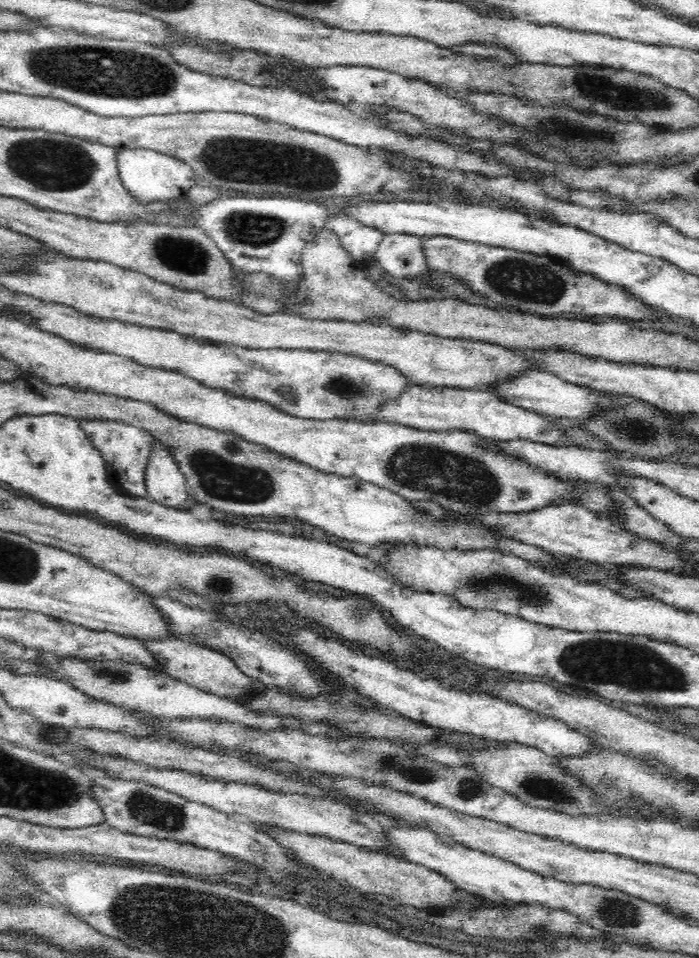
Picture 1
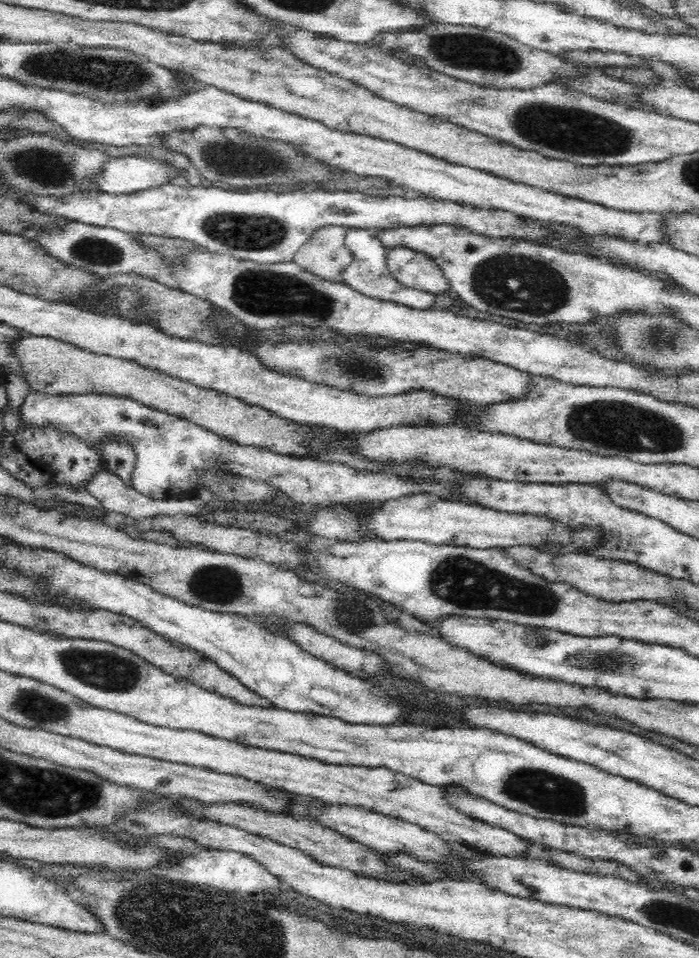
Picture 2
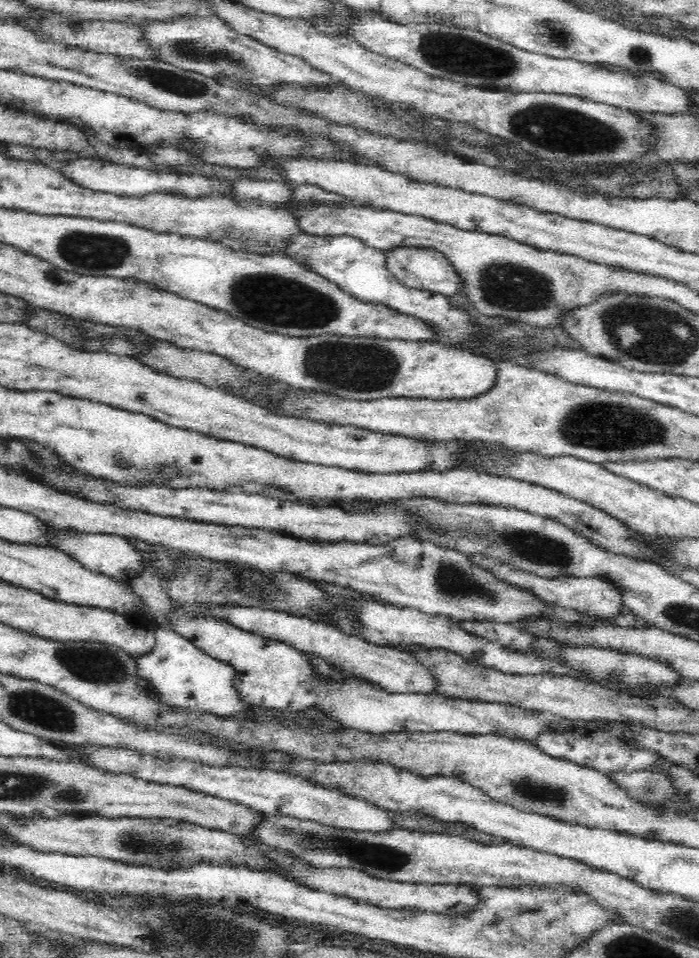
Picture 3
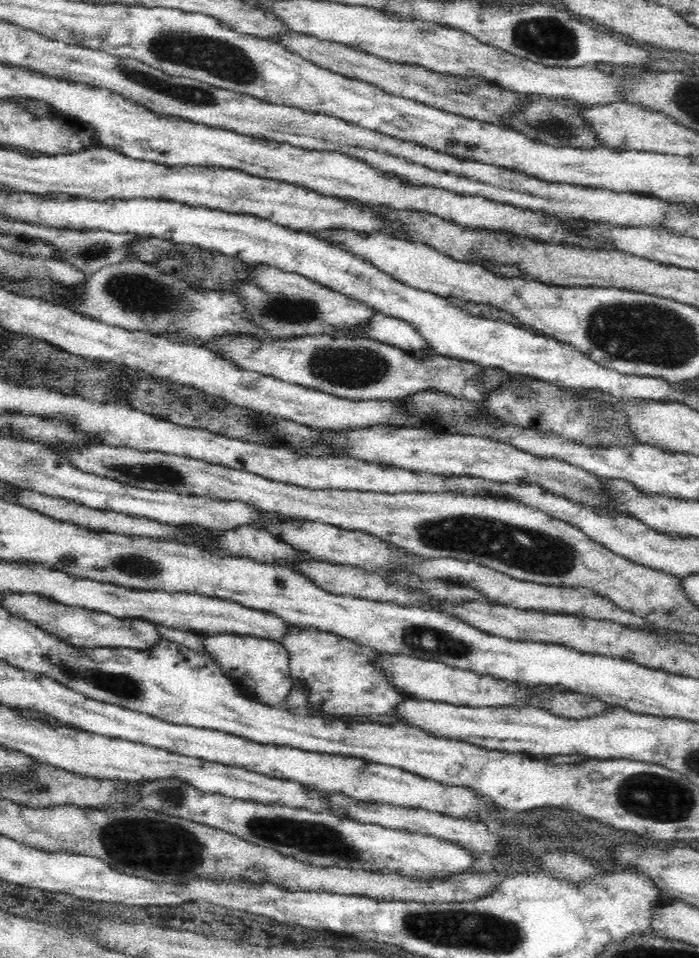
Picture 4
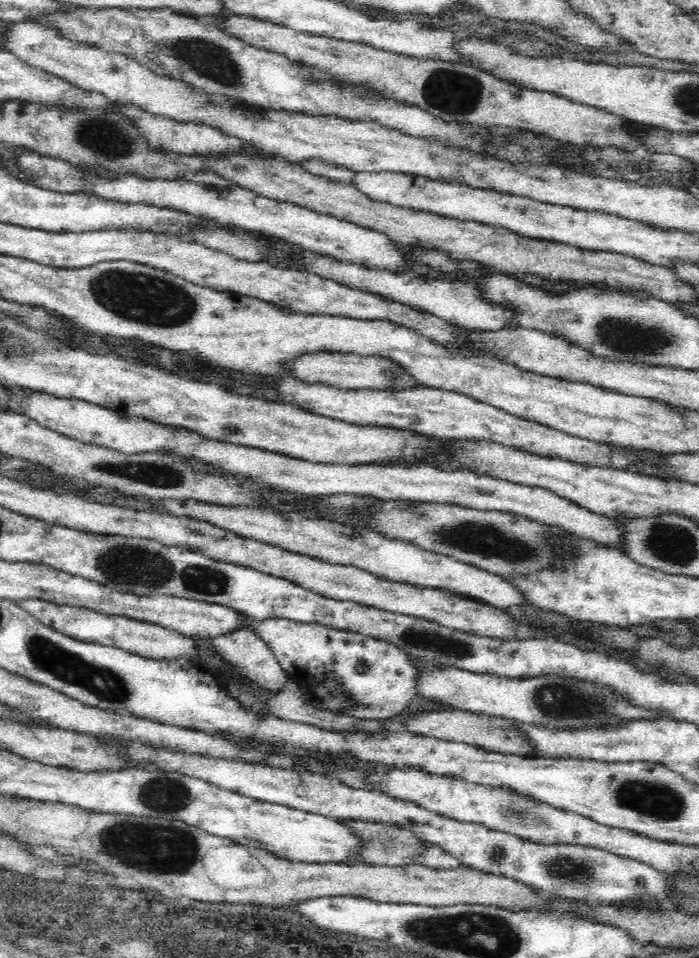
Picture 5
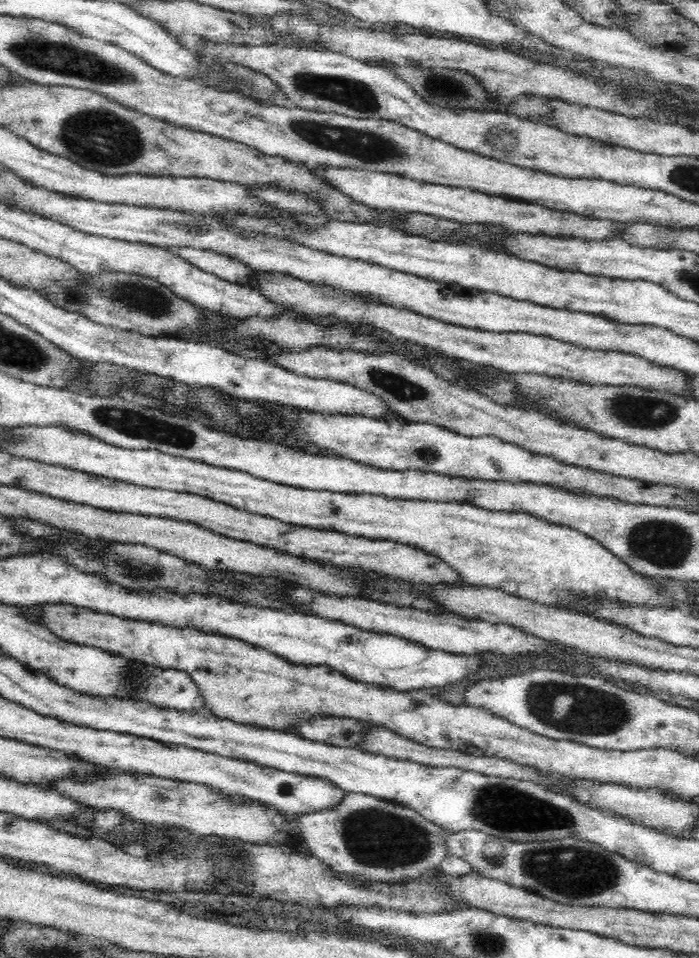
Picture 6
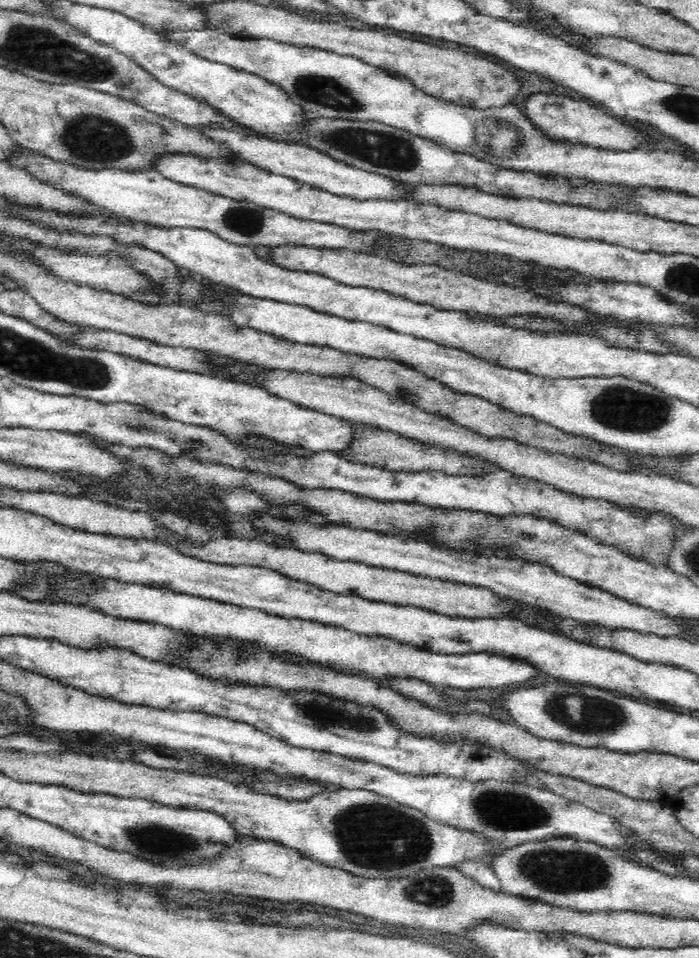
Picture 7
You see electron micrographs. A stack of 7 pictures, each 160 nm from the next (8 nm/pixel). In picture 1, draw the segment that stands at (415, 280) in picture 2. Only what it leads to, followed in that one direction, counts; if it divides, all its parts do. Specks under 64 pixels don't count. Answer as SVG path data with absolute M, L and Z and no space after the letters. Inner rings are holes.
M385 233L374 254L385 272L395 278L412 280L428 272L423 237L406 233Z

